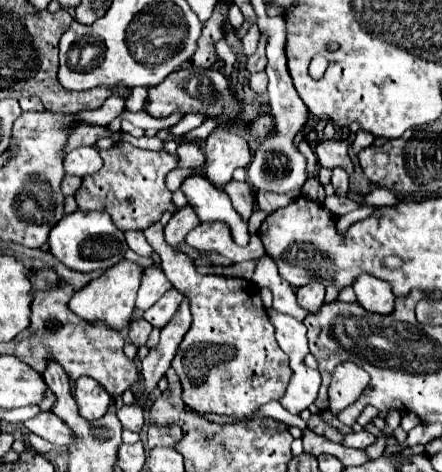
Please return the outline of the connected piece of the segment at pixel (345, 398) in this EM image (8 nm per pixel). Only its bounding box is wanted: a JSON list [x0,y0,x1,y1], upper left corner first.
[329,361,369,415]

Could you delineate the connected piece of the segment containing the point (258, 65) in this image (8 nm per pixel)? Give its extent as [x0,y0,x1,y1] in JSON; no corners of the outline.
[247,35,265,73]

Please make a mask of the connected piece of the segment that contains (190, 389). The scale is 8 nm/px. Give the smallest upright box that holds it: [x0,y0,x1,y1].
[145,221,293,419]

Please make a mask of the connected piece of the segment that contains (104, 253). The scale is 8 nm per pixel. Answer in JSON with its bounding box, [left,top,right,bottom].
[49,211,127,273]

